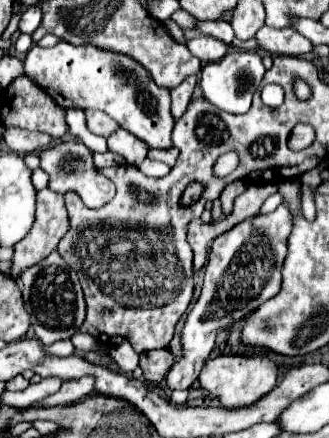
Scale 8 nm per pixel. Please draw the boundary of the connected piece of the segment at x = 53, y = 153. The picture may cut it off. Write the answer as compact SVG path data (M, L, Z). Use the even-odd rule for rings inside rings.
M58 143L40 153L40 167L50 175L48 187L56 193L66 193L68 189L76 191L84 205L100 207L114 197L114 185L110 179L102 177L92 161L92 151L88 151L82 143Z

